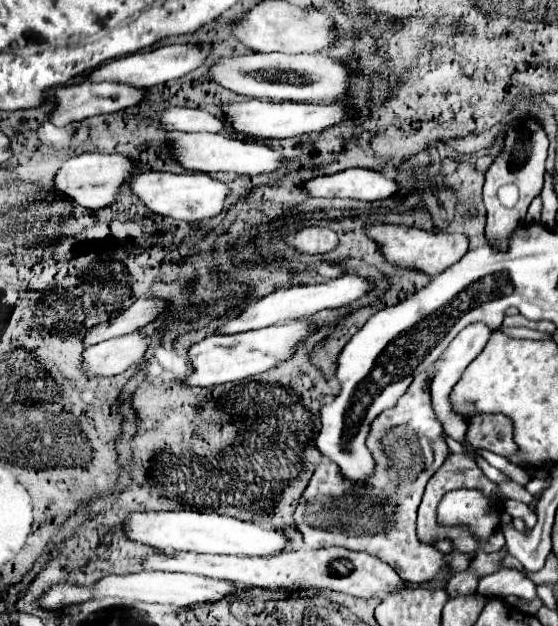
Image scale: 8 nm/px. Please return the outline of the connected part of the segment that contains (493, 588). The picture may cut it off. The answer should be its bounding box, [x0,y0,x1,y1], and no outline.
[478,570,538,600]

